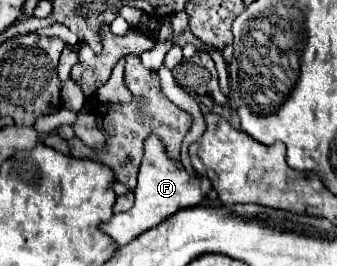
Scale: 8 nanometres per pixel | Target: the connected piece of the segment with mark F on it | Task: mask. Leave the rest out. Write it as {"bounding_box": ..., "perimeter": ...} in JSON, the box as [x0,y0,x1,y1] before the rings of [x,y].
{"bounding_box":[99,137,211,247],"perimeter":[[[147,137],[145,141],[145,157],[139,169],[139,183],[135,187],[135,205],[127,213],[115,213],[109,223],[103,223],[99,229],[107,233],[119,247],[131,243],[135,237],[145,233],[147,229],[159,225],[173,213],[199,205],[211,189],[211,181],[207,177],[189,177],[187,171],[179,165],[175,165],[165,153],[163,143],[159,137]]]}

